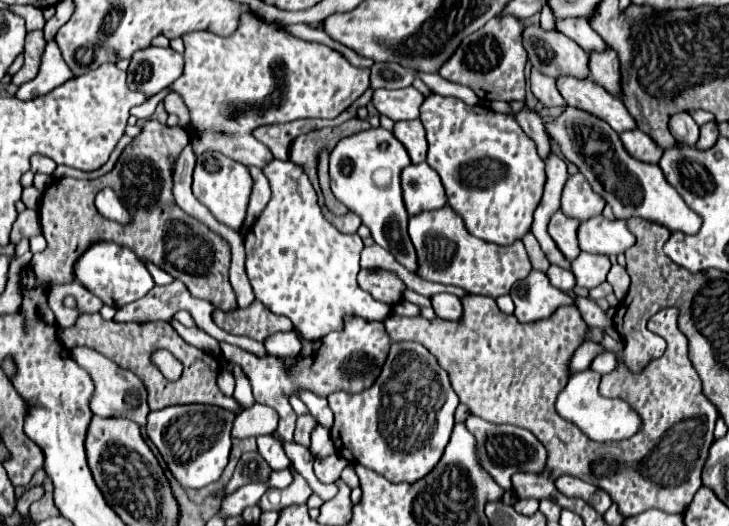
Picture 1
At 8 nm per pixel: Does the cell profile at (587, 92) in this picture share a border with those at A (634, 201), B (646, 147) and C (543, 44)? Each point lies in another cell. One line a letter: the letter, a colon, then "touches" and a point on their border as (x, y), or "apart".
A: touches (595, 117)
B: touches (627, 130)
C: touches (572, 76)

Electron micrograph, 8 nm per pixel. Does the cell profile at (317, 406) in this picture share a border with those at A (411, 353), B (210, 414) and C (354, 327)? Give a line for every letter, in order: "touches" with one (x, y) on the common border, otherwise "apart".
A: touches (331, 411)
B: apart
C: touches (312, 392)

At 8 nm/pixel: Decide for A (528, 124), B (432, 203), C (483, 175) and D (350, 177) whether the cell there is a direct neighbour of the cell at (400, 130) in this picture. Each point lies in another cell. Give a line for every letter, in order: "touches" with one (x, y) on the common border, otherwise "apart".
A: apart
B: touches (418, 163)
C: touches (425, 137)
D: touches (403, 145)

